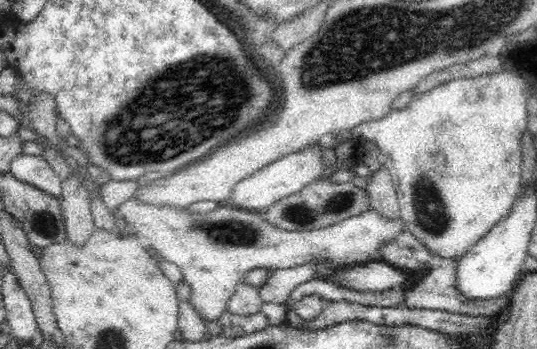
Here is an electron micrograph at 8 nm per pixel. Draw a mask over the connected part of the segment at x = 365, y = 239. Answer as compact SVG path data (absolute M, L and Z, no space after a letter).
M137 198L125 199L111 211L119 226L136 237L158 260L175 263L191 287L189 303L206 320L216 321L226 311L232 293L251 270L294 268L307 263L330 263L331 271L381 260L380 249L407 231L404 220L387 219L373 208L321 229L287 231L257 217L257 213L227 204L211 211L189 212L188 208L151 205Z

